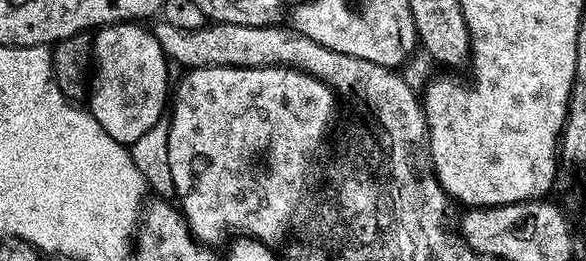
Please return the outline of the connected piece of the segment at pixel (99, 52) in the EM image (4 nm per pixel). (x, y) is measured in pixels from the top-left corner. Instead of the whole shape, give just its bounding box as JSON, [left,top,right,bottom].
[89,21,169,145]

